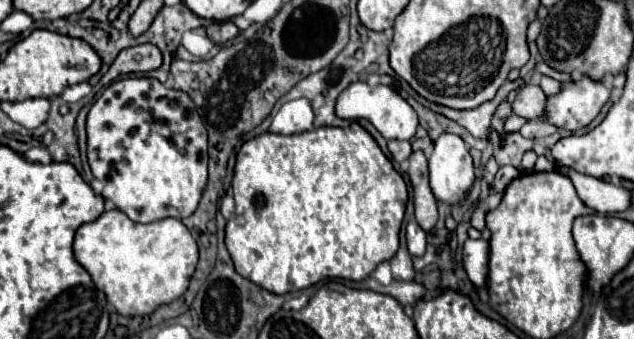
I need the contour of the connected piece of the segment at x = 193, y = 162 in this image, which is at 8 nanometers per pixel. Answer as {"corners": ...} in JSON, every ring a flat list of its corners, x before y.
{"corners":[[125,78,119,82,113,82,101,96,99,100,91,106,89,116,87,116,87,160,91,166,91,172,97,180,101,180,105,184,103,188,103,198,111,200,121,212,125,212,133,222,139,224,149,224,155,220,163,220,163,218,177,218,183,220,187,216,191,216,197,210,197,204,201,200,203,188,207,184,207,128,197,112,197,106,193,104,193,100,181,92,181,90,173,90,173,88,165,88,159,80,155,78]]}

